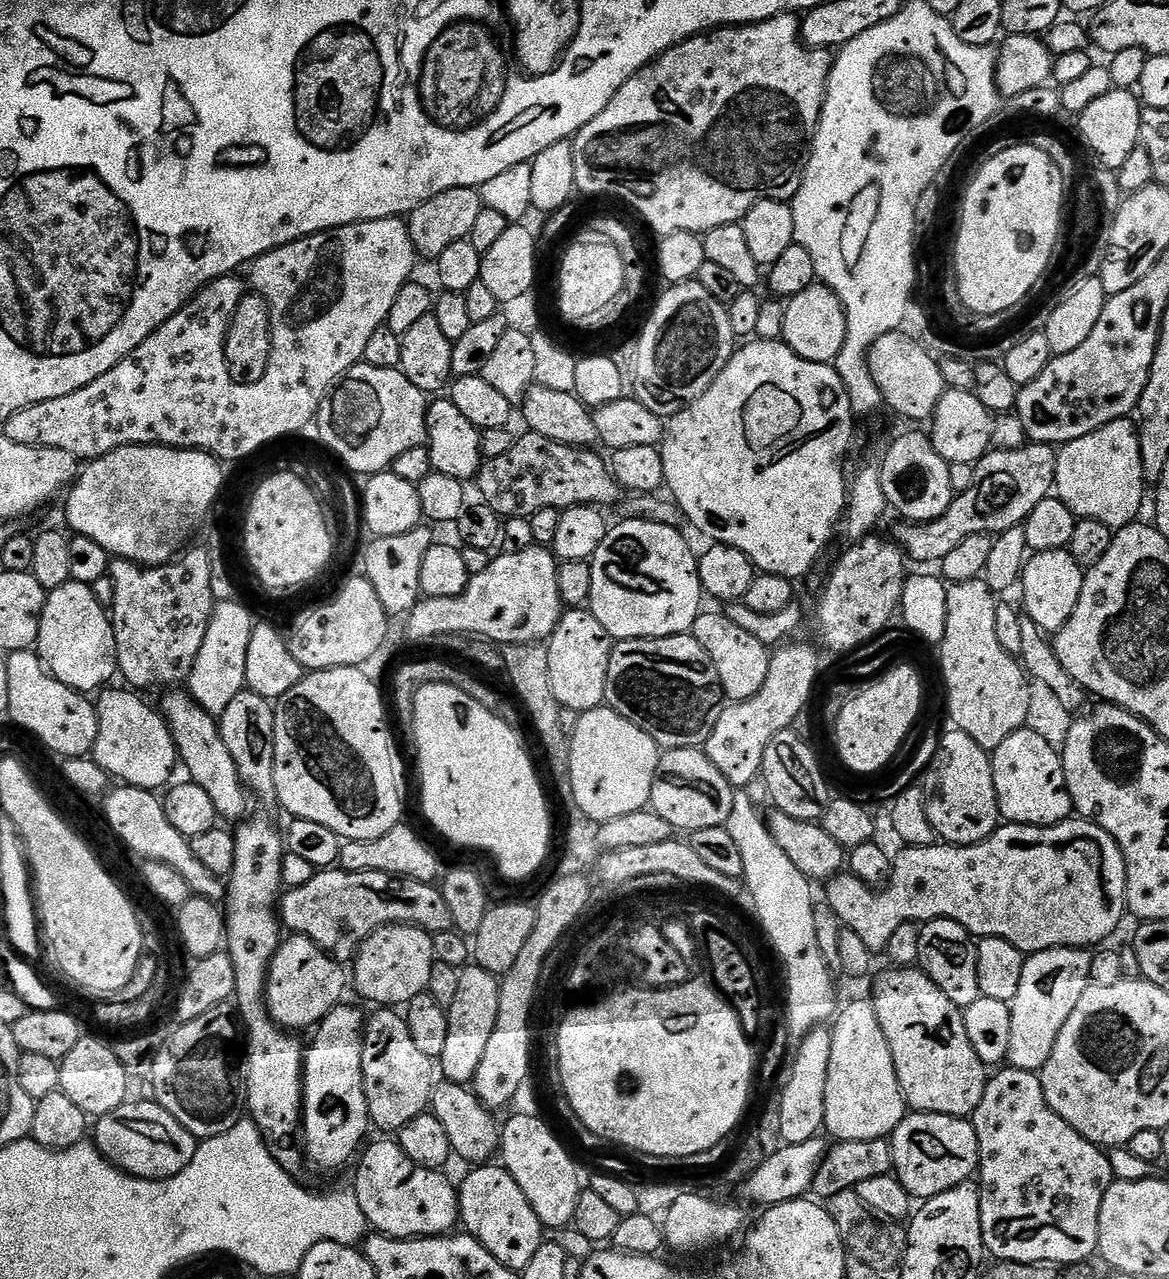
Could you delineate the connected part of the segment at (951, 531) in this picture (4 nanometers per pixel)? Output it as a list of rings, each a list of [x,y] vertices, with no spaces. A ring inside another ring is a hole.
[[[1025,443],[1018,450],[992,450],[974,466],[974,482],[970,490],[953,499],[950,510],[942,518],[925,524],[900,522],[895,543],[909,561],[939,565],[961,542],[971,536],[999,534],[1021,527],[1043,499],[1050,496],[1056,482],[1057,449],[1051,444]]]

